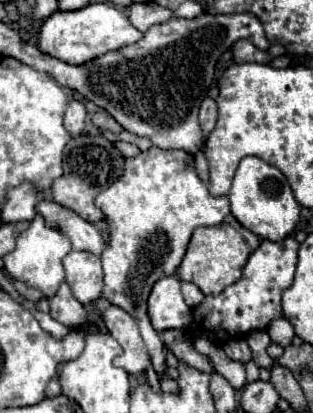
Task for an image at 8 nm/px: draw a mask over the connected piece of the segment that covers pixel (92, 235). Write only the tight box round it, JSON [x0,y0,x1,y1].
[35,199,105,255]

